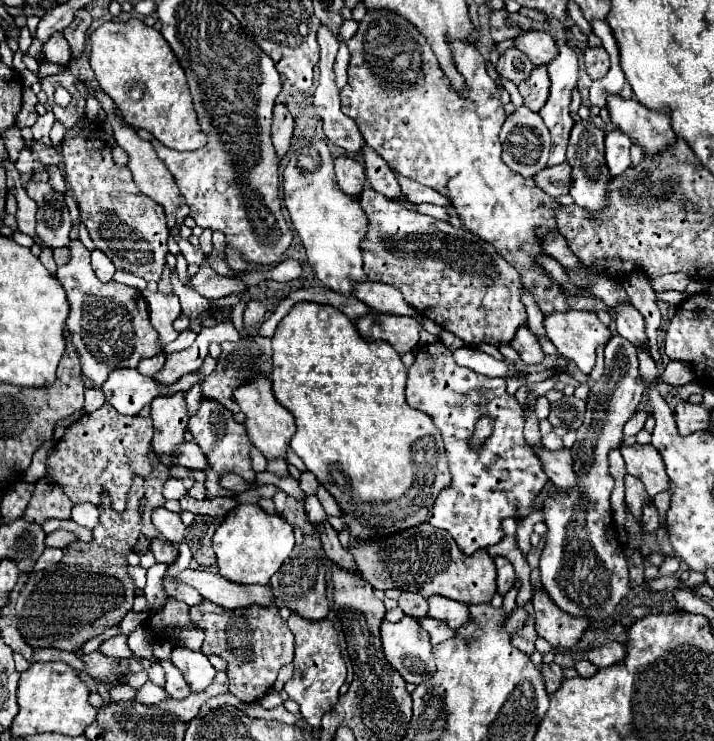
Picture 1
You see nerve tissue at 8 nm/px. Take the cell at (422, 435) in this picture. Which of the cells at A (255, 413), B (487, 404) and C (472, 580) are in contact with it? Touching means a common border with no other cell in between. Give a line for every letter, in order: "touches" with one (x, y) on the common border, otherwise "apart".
A: touches (284, 408)
B: touches (441, 437)
C: touches (388, 537)

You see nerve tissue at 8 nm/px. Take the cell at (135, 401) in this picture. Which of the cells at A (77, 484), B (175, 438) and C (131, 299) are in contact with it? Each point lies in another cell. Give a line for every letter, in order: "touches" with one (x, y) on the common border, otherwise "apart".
A: touches (118, 411)
B: touches (166, 394)
C: touches (116, 369)

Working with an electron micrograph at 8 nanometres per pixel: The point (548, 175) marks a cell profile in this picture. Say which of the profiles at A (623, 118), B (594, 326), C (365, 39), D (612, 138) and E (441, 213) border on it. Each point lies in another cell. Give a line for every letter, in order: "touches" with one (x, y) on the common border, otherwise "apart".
A: apart
B: apart
C: touches (542, 190)
D: apart
E: apart

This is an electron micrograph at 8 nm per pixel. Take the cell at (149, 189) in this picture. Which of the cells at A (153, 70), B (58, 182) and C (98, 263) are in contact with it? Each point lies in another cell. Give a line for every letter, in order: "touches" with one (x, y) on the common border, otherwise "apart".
A: touches (108, 96)
B: apart
C: apart

